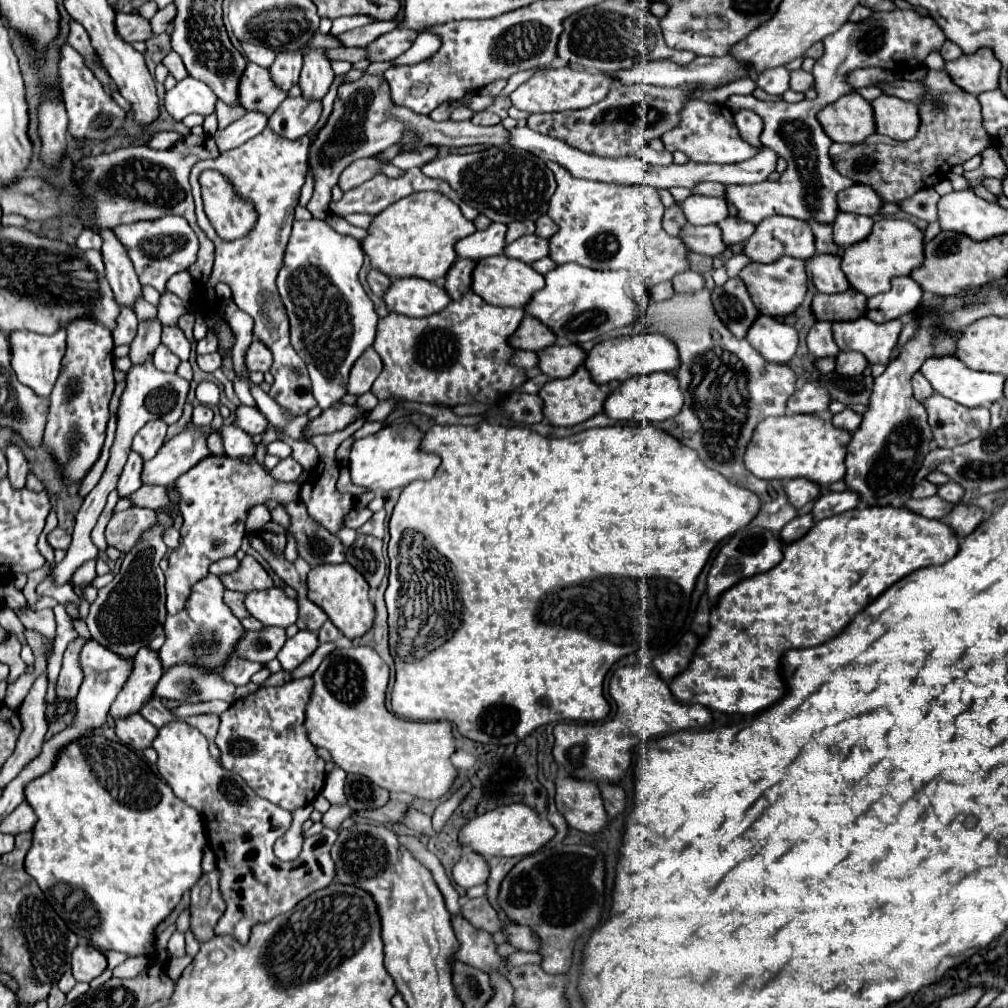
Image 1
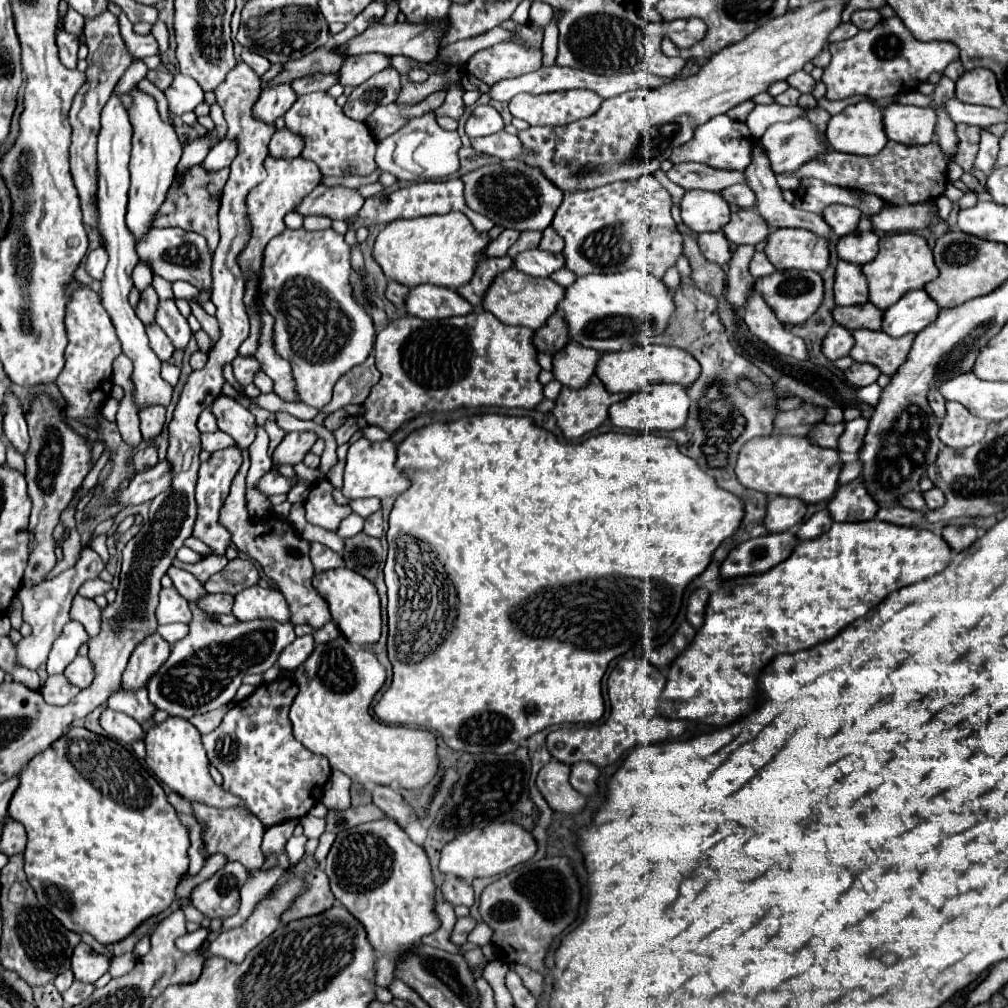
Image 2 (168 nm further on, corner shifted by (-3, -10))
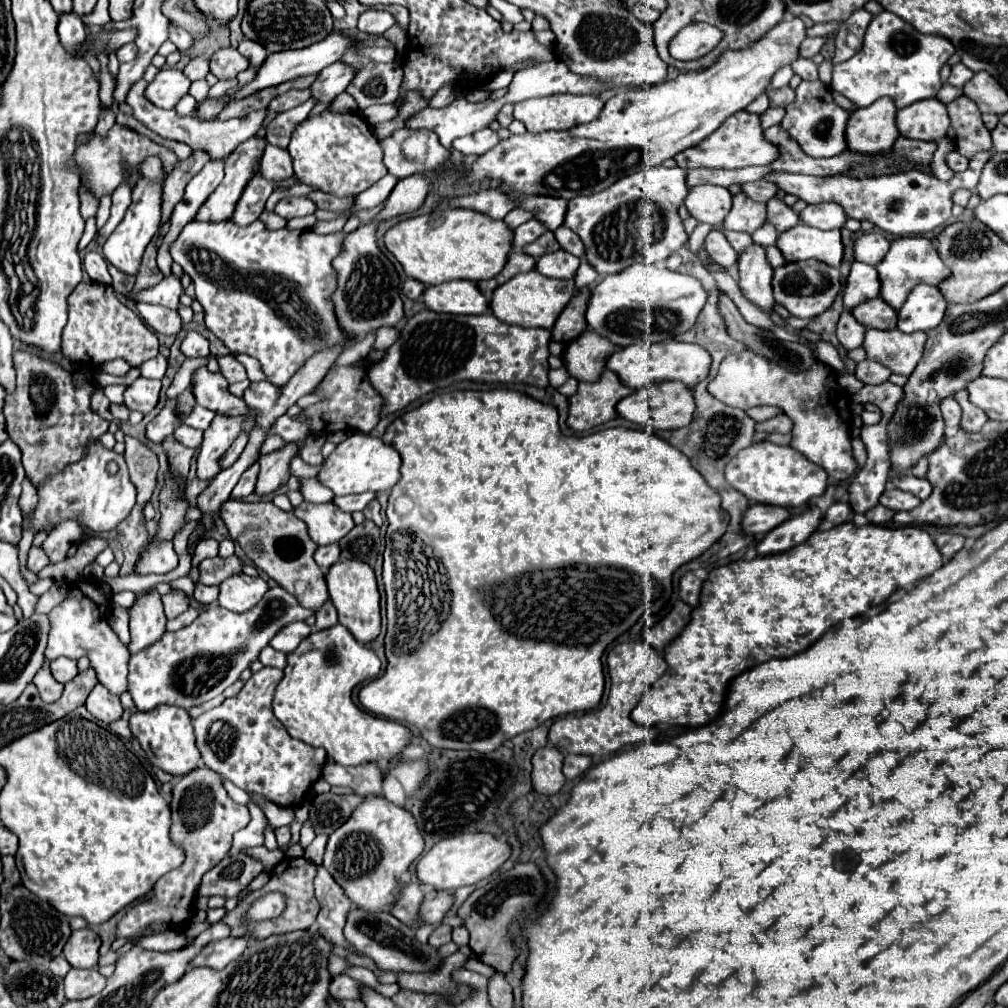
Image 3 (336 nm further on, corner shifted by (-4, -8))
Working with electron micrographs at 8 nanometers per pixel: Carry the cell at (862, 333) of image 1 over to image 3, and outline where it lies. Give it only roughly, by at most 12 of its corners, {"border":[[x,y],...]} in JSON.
{"border":[[868,329],[868,359],[910,375],[926,333]]}

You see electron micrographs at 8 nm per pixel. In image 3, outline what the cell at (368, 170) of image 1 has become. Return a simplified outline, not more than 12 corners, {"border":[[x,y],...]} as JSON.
{"border":[[286,197],[274,209],[284,219],[316,211],[306,197]]}

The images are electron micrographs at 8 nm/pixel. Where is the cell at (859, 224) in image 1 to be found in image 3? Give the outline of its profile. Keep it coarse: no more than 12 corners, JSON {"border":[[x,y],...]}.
{"border":[[880,233],[862,235],[854,257],[878,265],[890,249]]}

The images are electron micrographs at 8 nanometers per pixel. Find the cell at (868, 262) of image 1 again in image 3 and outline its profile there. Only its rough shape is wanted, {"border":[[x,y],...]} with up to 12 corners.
{"border":[[900,237],[876,265],[880,297],[900,309],[950,269],[932,241]]}

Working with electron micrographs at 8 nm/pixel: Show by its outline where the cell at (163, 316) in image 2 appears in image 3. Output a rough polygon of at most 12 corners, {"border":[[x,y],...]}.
{"border":[[170,273],[160,283],[126,299],[178,309],[182,283]]}

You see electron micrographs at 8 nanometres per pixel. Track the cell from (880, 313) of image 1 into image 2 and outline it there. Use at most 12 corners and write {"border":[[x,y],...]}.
{"border":[[909,291],[883,311],[891,337],[919,333],[937,319],[925,291]]}

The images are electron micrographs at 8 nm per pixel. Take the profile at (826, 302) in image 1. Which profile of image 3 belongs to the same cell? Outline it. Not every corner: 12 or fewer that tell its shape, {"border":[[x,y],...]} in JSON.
{"border":[[880,297],[852,309],[858,323],[896,329],[898,311]]}

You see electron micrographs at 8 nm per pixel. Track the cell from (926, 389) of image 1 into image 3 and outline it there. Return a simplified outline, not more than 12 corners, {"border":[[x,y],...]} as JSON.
{"border":[[954,397],[942,401],[942,417],[948,427],[958,427],[962,409]]}

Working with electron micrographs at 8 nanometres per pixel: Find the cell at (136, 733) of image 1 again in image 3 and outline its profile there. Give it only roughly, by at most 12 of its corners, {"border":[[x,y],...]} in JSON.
{"border":[[102,683],[84,705],[96,719],[110,723],[122,715],[120,699]]}

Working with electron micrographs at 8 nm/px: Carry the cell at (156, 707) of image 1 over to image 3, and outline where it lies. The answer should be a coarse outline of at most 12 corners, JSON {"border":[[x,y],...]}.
{"border":[[70,583],[50,617],[46,659],[90,659],[126,691],[130,651],[108,623],[100,583]]}

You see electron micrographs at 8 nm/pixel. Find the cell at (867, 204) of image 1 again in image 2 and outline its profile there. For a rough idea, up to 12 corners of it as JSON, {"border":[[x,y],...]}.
{"border":[[829,205],[825,221],[837,237],[857,229],[861,211],[847,205]]}

